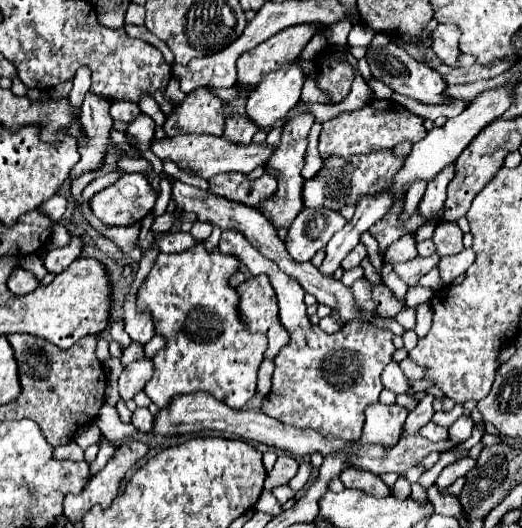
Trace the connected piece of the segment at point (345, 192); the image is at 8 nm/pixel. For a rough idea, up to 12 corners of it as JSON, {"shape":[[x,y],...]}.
{"shape":[[329,157],[305,181],[303,207],[341,211],[391,189],[405,157]]}

